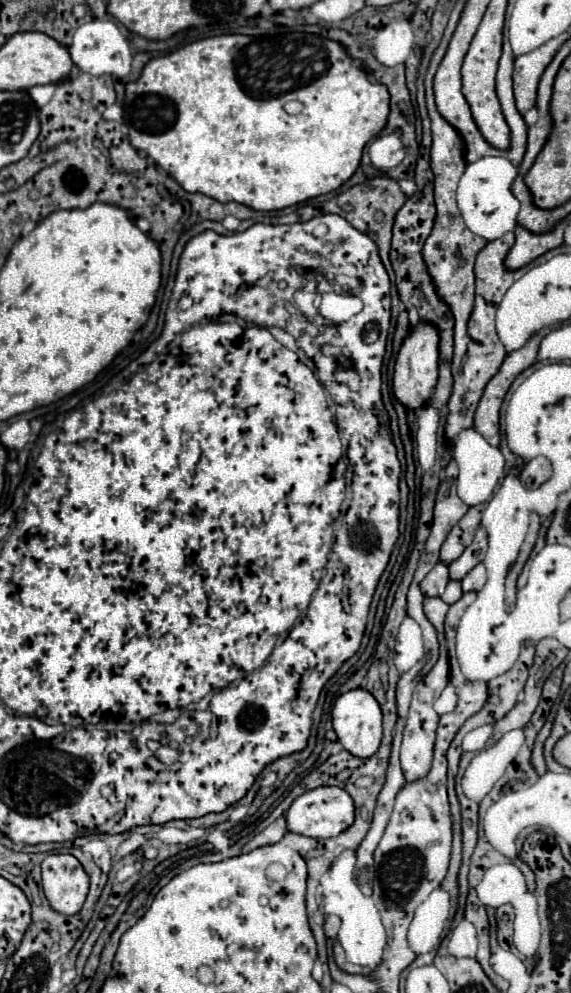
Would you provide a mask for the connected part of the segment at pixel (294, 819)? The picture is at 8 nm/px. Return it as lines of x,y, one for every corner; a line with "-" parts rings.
320,786
320,788
304,792
292,802
292,806
286,812
286,822
288,822
290,832
312,836
312,838
332,838
332,836
342,834
354,824
354,802
350,794
342,788

